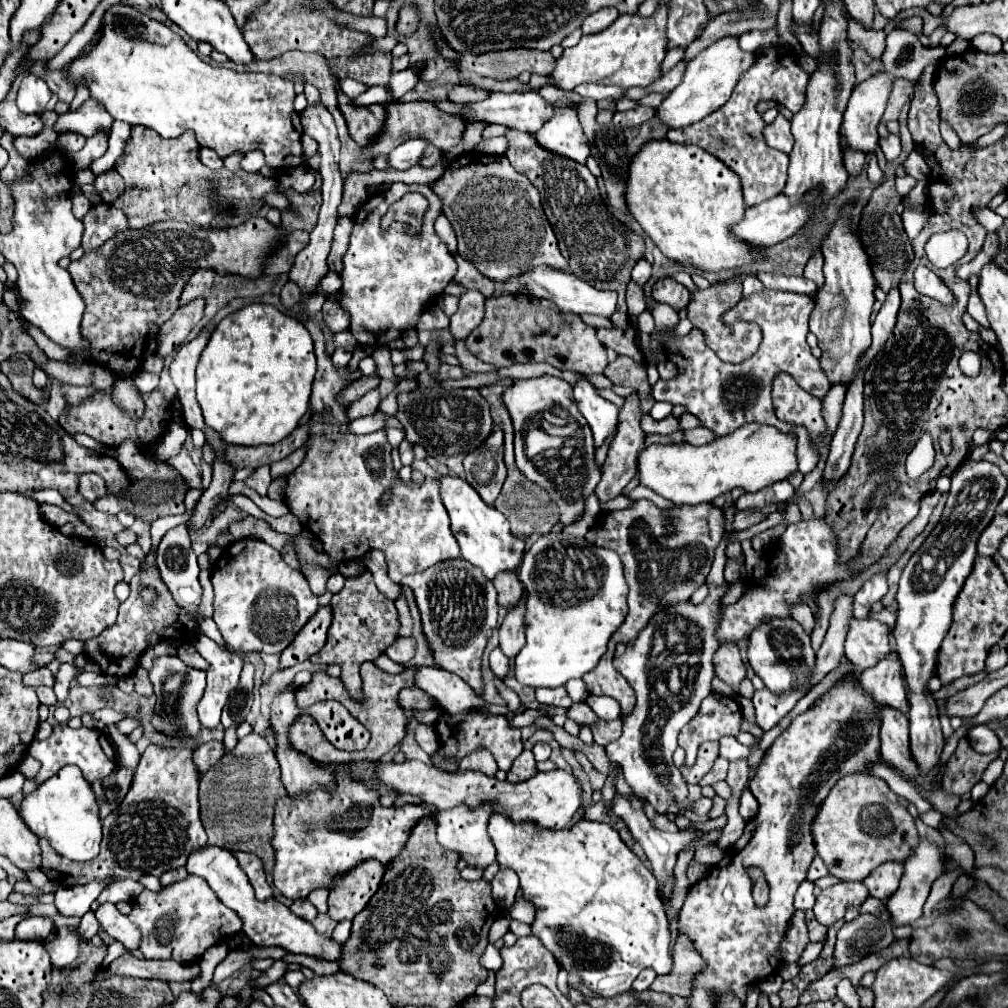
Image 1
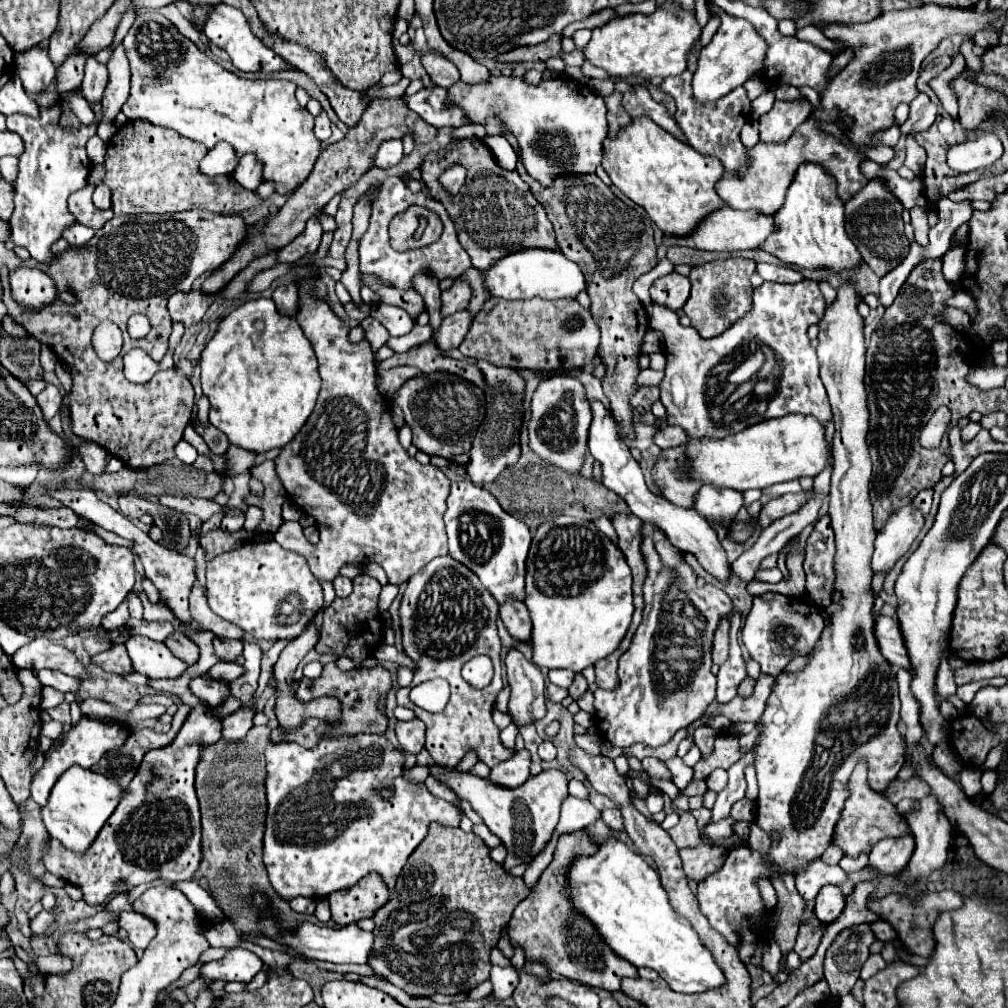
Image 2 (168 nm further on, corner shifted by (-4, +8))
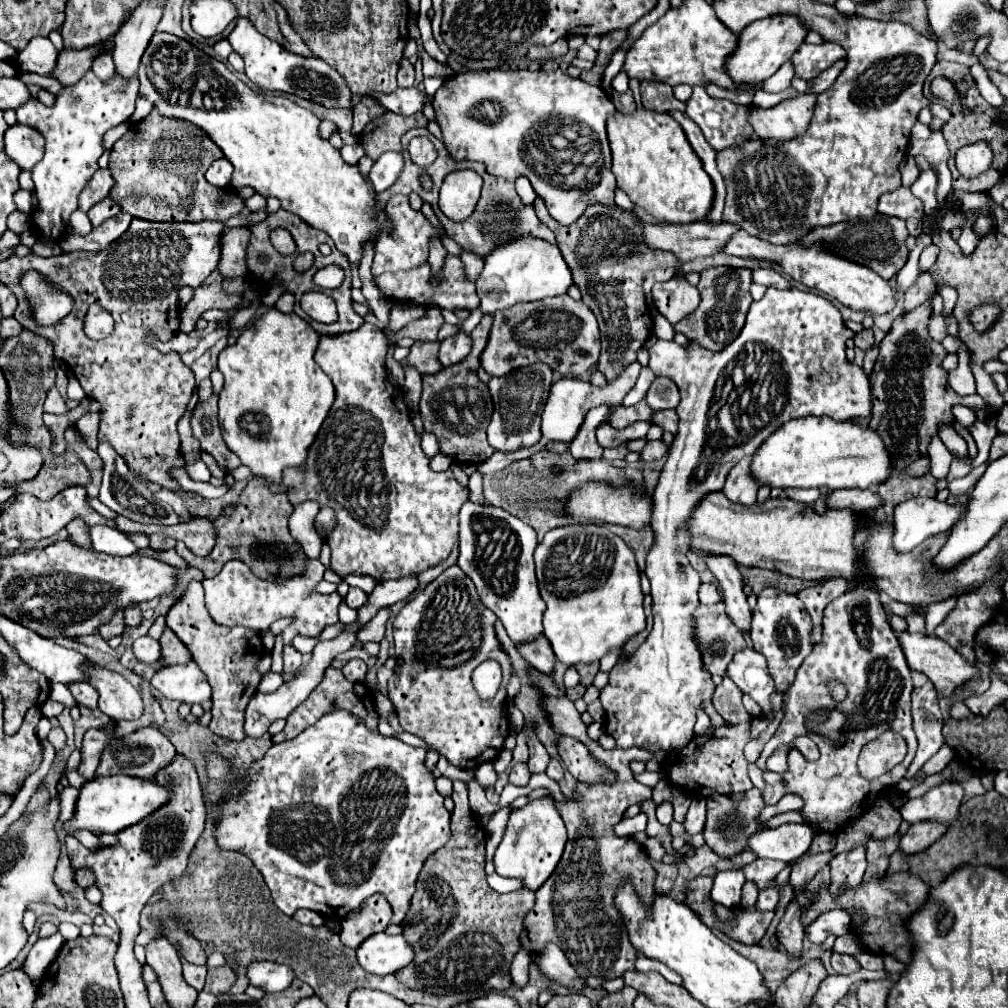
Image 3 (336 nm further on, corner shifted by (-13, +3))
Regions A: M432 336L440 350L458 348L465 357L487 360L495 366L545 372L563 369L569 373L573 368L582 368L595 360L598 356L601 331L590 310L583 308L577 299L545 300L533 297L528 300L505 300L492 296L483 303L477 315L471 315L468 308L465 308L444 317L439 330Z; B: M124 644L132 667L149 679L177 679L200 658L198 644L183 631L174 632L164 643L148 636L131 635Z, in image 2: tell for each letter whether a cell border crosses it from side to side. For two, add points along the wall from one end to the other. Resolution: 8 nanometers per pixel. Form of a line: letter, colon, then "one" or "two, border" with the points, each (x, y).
A: two, border (474, 315), (470, 328), (464, 335), (458, 348)
B: two, border (164, 642), (173, 654), (188, 665)

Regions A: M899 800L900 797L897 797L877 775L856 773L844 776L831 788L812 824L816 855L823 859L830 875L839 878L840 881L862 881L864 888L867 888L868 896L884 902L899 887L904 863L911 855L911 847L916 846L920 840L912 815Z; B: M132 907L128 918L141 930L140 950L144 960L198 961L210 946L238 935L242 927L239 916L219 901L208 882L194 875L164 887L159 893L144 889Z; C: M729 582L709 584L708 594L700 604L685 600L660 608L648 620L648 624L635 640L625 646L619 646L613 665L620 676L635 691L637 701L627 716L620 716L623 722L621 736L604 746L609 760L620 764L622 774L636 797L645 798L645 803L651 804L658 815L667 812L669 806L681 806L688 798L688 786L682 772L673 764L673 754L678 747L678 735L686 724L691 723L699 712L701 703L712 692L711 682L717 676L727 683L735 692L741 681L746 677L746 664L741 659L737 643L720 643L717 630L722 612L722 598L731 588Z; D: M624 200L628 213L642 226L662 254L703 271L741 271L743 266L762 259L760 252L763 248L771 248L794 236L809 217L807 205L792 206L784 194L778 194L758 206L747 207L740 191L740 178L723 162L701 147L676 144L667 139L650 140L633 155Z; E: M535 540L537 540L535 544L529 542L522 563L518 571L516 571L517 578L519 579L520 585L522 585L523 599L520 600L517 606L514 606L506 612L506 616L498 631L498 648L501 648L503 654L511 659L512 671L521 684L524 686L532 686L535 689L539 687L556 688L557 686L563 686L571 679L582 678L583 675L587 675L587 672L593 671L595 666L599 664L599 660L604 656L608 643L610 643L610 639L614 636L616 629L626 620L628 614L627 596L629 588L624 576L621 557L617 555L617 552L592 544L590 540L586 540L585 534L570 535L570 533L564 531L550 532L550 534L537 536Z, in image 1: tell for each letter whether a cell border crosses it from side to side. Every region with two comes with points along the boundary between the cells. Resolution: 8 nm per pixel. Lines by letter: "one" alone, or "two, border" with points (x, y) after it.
A: two, border (903, 863), (895, 860), (880, 863), (861, 880)
B: one
C: two, border (720, 643), (711, 659), (715, 675)
D: two, border (747, 207), (742, 218), (730, 228), (730, 233), (736, 239), (755, 248), (759, 252)
E: two, border (523, 598), (525, 643), (512, 660)

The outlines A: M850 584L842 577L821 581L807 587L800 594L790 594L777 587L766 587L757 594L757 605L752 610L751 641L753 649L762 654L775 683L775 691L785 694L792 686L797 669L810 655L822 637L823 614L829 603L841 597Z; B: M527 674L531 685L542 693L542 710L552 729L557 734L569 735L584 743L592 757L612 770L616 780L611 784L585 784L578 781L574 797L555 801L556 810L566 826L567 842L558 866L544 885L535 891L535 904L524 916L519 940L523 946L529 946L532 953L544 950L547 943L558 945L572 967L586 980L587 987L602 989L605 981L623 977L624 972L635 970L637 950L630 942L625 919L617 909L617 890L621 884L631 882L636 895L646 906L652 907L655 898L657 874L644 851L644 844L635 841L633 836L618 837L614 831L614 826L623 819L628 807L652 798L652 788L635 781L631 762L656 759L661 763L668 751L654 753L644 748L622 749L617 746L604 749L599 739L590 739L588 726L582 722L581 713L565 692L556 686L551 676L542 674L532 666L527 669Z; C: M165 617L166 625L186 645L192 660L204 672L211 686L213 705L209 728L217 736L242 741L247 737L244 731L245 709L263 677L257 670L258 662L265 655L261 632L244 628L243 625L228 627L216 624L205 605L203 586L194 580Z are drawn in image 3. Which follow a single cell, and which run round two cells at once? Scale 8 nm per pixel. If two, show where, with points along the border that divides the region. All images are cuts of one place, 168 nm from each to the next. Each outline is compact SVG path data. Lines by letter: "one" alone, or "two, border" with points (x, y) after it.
A: two, border (797, 594), (810, 618), (810, 641), (812, 646)
B: one
C: one

